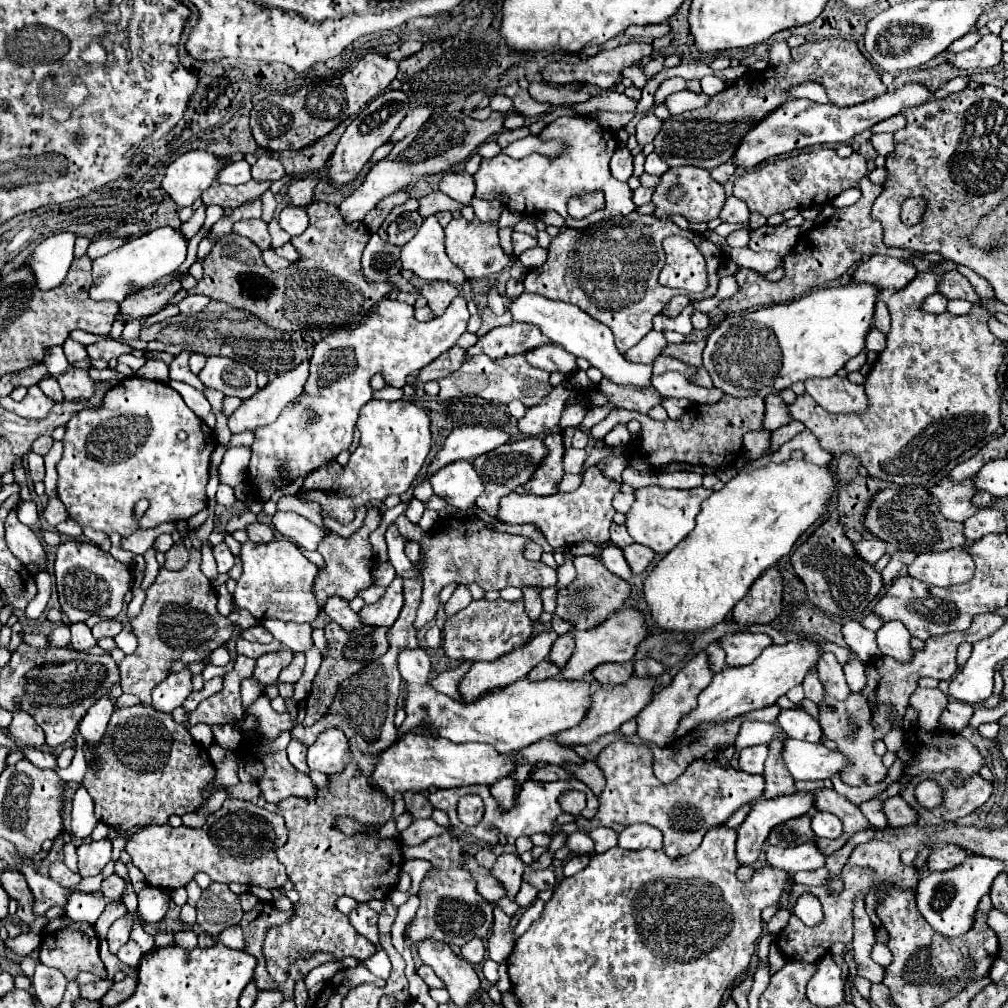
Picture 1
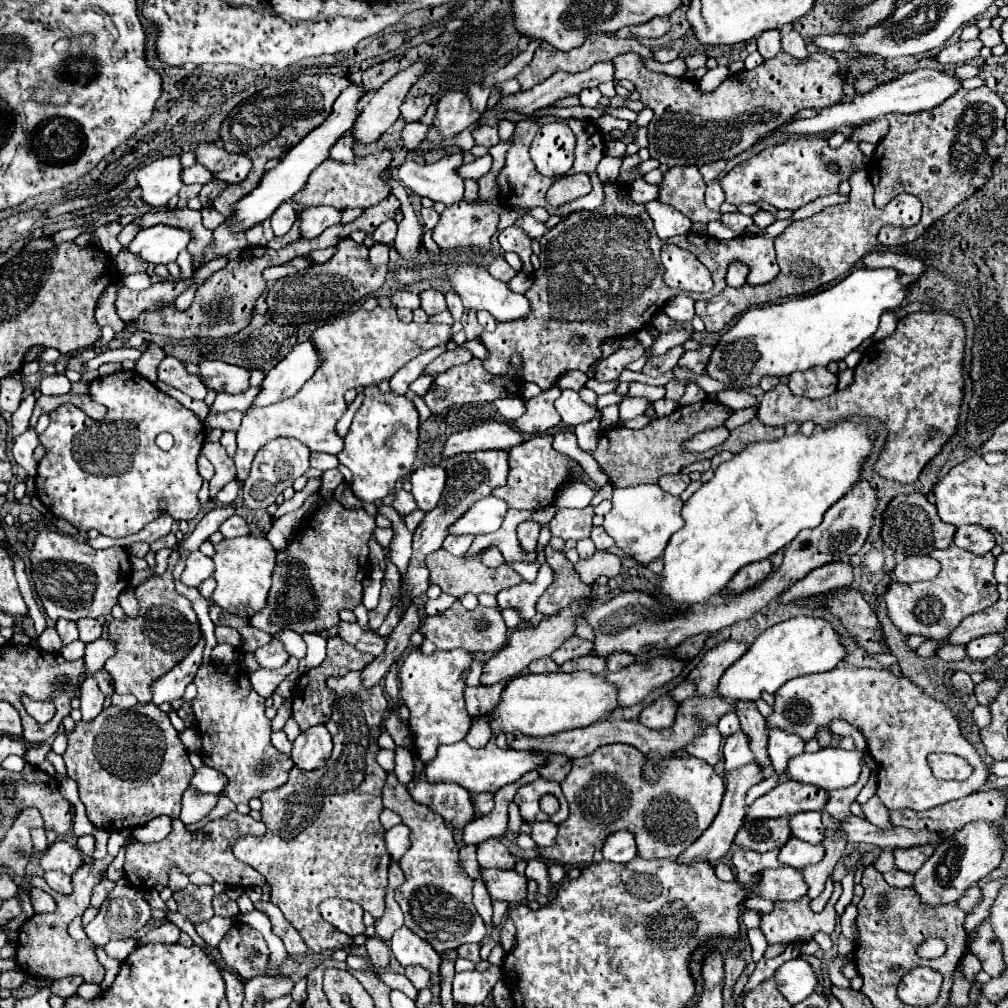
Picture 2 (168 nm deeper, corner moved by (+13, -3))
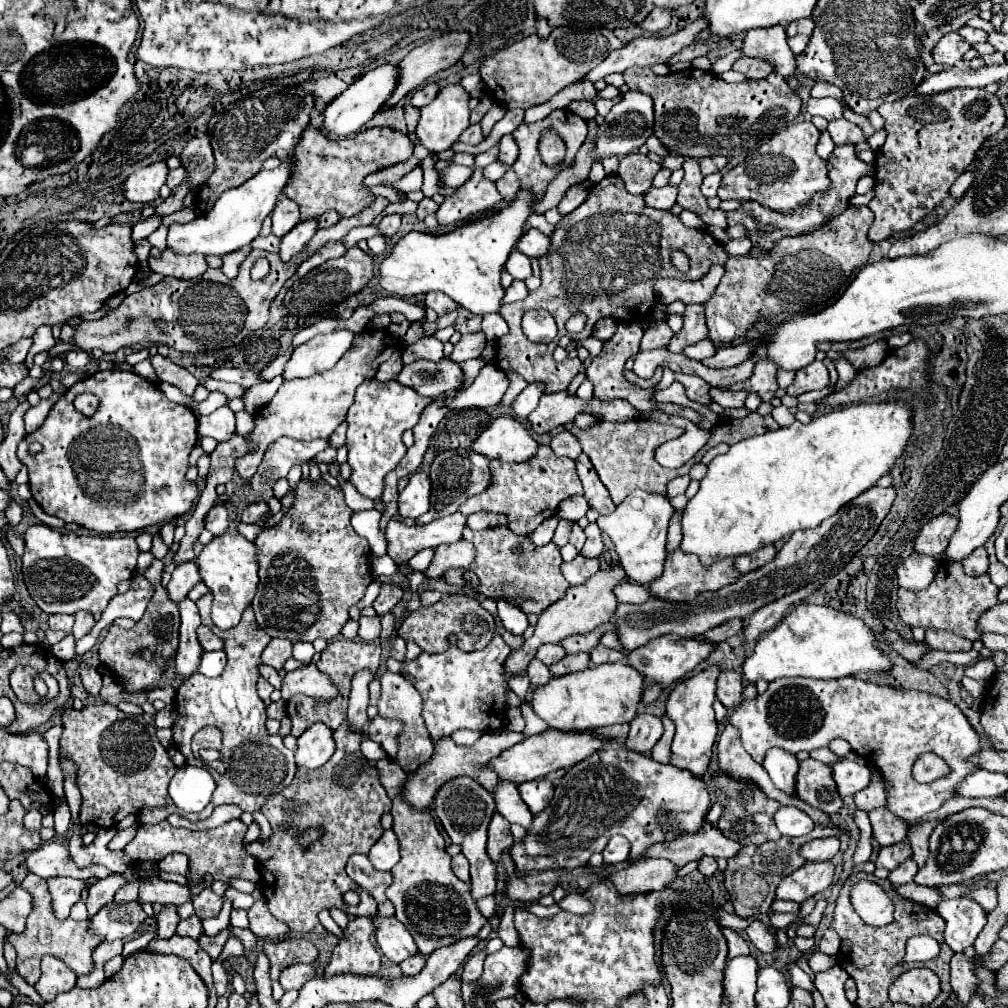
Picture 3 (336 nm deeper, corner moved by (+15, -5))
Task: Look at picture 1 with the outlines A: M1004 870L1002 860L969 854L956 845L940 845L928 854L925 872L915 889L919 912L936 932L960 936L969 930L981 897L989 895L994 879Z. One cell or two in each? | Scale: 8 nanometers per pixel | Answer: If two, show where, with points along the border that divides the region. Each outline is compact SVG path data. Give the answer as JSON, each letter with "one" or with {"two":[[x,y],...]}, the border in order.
{"A":{"two":[[969,854],[961,862],[941,871],[925,871]]}}

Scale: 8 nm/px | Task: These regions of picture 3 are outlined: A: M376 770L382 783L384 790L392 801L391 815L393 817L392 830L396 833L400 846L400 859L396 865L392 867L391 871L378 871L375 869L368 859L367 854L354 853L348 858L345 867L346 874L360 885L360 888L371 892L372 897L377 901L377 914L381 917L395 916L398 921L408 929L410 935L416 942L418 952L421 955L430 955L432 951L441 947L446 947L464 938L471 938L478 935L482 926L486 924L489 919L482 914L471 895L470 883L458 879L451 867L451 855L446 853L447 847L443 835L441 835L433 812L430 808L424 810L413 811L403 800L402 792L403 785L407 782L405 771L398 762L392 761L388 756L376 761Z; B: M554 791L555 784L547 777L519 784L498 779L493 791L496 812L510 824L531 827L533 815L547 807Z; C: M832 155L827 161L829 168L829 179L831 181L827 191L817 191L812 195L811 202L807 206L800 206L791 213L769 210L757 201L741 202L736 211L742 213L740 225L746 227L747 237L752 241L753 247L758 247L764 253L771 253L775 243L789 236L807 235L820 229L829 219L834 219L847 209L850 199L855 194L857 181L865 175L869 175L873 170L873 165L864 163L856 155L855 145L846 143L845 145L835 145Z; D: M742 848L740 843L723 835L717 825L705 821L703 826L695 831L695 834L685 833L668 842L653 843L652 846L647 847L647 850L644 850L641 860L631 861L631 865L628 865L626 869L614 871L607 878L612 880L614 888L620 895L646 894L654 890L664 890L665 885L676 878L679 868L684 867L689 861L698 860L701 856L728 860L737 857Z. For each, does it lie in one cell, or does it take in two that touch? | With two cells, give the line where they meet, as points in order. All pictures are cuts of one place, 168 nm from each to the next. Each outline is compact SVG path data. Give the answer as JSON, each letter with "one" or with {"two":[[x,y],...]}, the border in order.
{"A":{"two":[[391,871],[391,883],[384,892],[394,908],[395,915]]},"B":{"two":[[517,784],[516,788],[519,795],[533,814]]},"C":"one","D":{"two":[[642,859],[665,858],[678,868]]}}

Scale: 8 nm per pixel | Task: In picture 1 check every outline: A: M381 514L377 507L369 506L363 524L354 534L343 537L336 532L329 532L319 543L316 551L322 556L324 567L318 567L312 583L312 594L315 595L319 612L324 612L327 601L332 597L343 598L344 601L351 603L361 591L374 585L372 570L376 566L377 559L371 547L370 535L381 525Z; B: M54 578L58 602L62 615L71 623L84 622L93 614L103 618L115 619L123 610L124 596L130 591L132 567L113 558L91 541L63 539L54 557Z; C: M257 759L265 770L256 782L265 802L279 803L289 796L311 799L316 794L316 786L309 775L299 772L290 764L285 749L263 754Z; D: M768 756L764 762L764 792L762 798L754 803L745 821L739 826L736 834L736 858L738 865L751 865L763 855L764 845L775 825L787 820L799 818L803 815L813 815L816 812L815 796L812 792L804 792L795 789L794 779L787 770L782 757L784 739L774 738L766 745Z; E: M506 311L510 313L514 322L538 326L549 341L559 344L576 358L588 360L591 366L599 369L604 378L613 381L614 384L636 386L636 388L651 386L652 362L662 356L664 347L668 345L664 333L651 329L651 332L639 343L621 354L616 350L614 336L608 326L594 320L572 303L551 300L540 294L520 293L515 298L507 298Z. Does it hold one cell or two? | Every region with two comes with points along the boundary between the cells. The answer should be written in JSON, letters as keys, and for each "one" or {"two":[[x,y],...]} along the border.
{"A":"one","B":"one","C":"one","D":{"two":[[797,792],[779,795],[762,798]]},"E":{"two":[[624,354],[630,361],[649,363],[651,365]]}}

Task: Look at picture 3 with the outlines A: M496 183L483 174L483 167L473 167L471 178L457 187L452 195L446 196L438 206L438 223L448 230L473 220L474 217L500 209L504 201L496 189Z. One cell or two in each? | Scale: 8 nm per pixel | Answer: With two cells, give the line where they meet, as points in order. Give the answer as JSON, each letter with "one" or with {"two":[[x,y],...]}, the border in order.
{"A":"one"}

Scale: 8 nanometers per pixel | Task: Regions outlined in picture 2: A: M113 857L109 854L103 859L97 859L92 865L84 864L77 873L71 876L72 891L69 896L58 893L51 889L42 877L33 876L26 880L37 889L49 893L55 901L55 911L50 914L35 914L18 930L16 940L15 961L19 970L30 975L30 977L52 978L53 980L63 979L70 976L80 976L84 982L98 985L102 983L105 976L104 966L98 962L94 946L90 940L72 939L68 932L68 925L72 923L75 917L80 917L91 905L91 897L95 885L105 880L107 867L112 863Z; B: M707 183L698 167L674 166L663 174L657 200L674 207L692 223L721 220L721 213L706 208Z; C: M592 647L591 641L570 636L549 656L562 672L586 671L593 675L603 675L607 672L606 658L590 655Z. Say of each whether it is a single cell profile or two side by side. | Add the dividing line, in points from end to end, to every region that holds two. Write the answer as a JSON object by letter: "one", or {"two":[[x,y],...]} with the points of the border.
{"A":"one","B":"one","C":{"two":[[588,654],[567,660],[559,666]]}}

